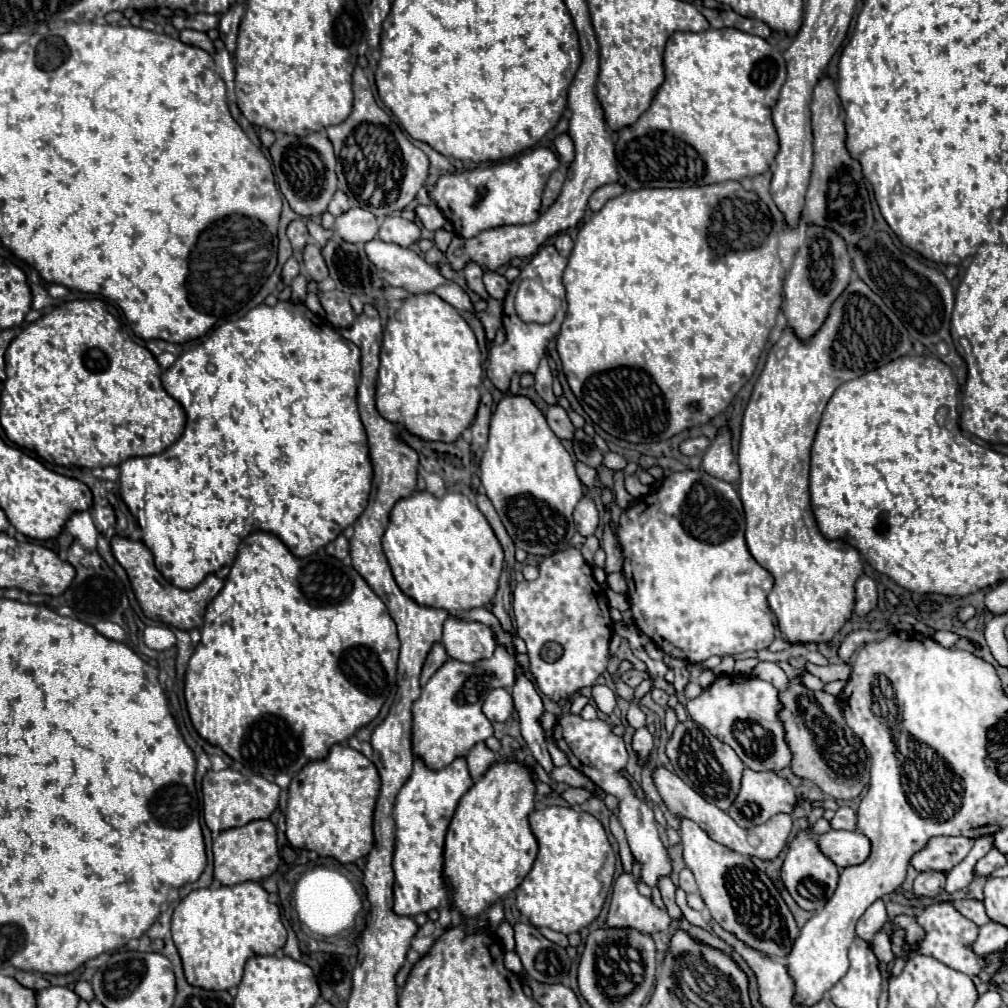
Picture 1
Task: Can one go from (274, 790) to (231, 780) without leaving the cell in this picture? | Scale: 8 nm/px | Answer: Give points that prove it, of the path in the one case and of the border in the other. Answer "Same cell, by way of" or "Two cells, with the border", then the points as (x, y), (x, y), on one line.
Same cell, by way of (252, 780)

